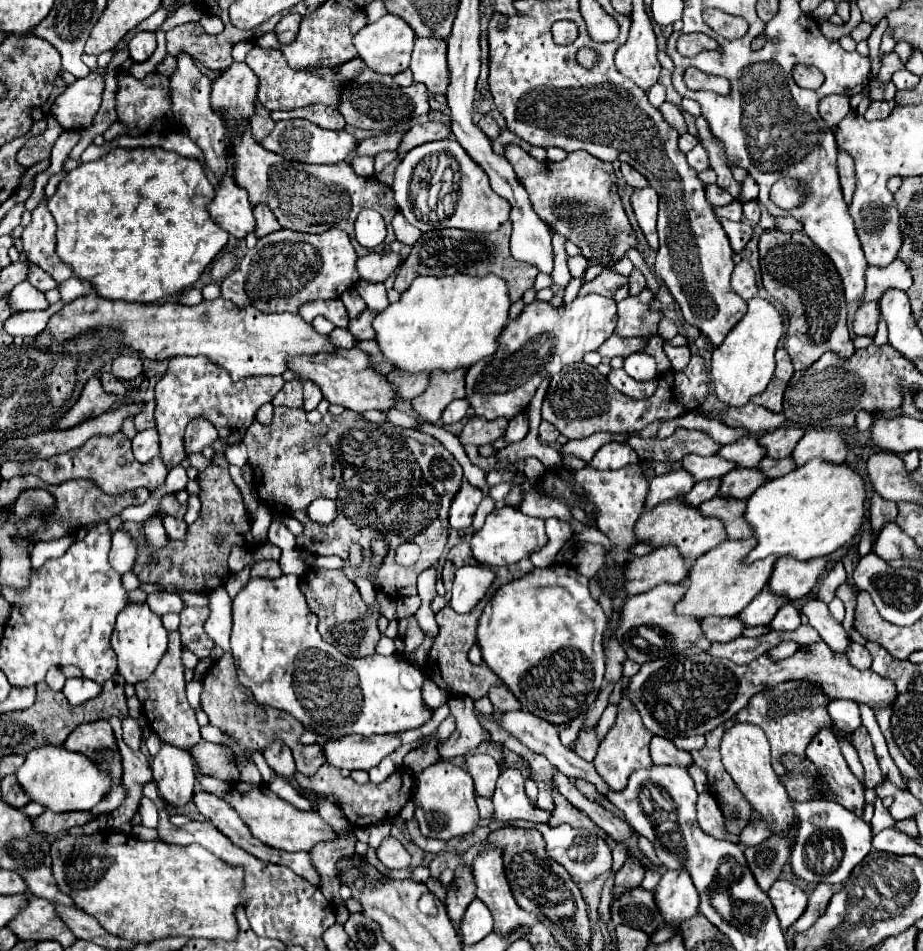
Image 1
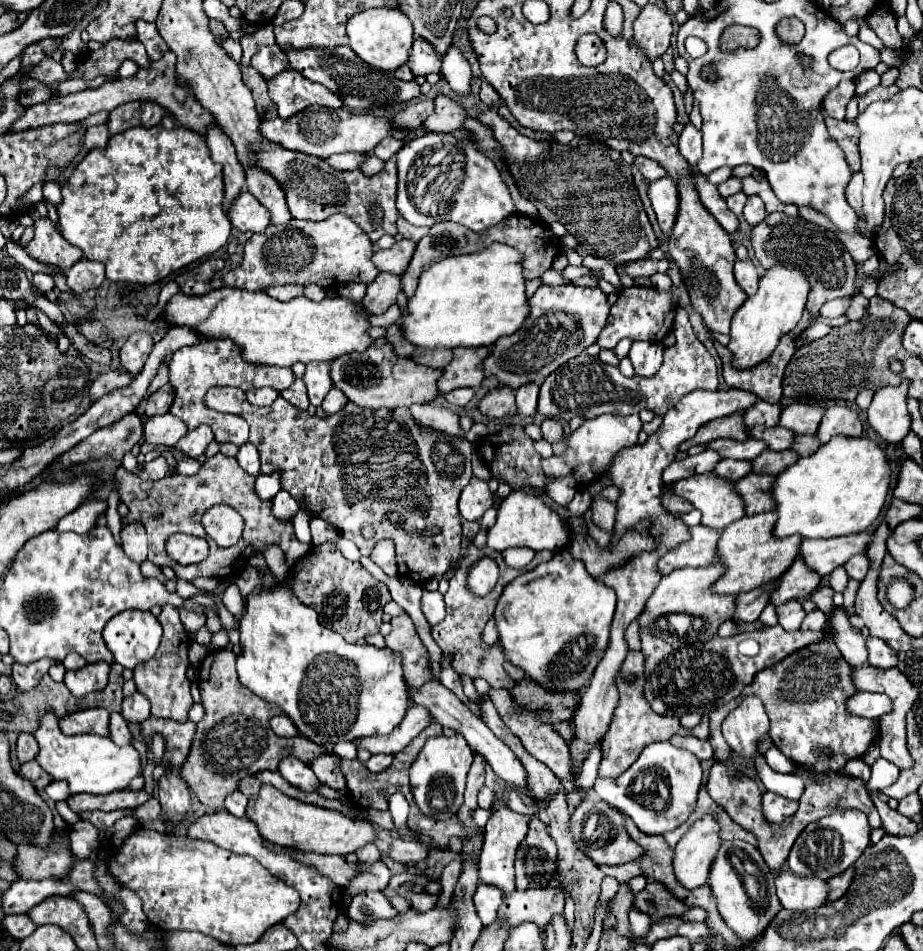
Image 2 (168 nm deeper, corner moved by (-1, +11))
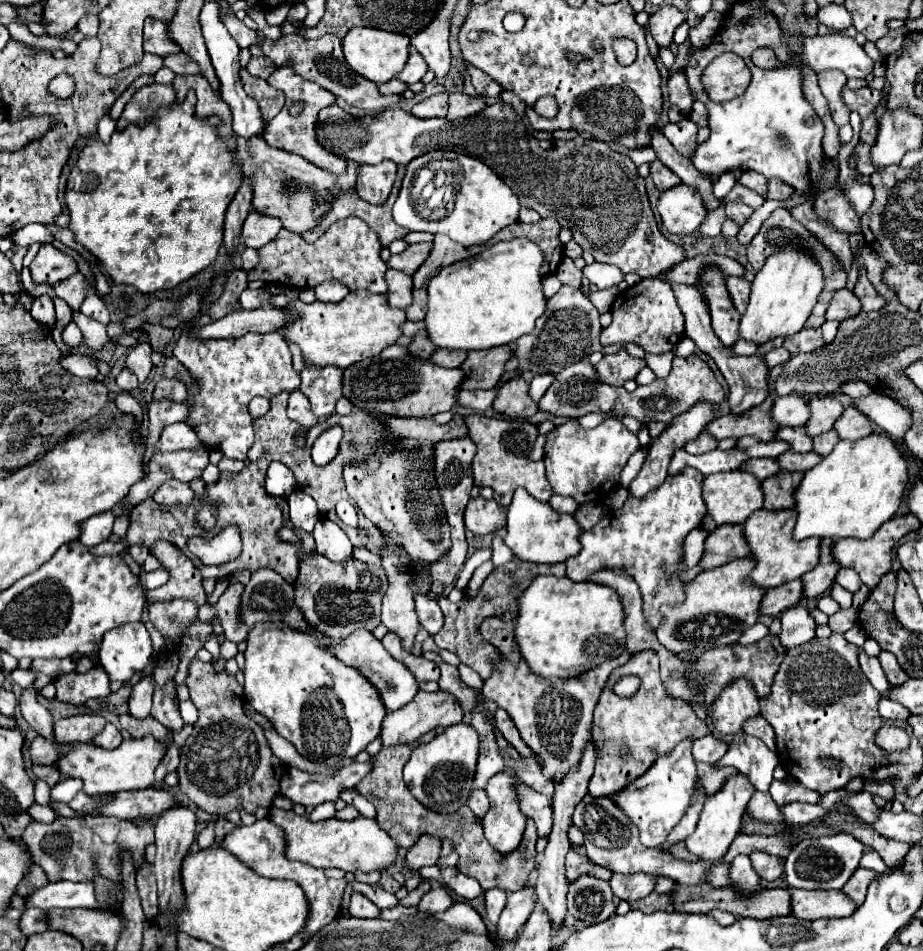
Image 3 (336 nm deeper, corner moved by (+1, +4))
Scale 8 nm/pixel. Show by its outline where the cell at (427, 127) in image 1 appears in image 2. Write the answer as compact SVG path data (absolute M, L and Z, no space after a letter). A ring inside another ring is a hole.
M438 94L434 114L422 124L422 130L428 132L454 132L464 124L466 108L462 108L456 100Z

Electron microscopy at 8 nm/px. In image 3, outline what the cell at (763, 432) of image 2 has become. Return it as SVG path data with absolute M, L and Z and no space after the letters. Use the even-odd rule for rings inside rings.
M782 427L780 431L776 431L776 439L786 441L790 445L792 451L810 451L812 449L812 439L808 439L808 435L804 433L804 427L792 429L792 427Z

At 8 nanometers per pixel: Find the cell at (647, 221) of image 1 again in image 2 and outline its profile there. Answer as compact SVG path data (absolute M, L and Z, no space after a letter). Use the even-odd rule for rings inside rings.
M664 176L662 180L650 182L648 196L650 196L654 212L658 216L658 224L662 228L662 232L670 234L670 230L676 222L676 216L678 216L678 206L680 206L676 182L668 176Z

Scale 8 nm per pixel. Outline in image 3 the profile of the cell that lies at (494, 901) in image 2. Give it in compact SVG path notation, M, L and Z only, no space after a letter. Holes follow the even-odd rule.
M494 887L494 889L486 891L486 913L488 913L490 923L498 921L504 905L506 905L506 893L502 889Z

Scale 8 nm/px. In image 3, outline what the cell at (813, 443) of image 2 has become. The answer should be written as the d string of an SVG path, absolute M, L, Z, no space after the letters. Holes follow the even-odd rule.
M828 431L828 433L824 433L824 435L814 437L812 441L814 441L814 449L812 449L812 451L818 453L818 455L822 455L822 457L826 457L840 439L836 437L836 431Z

